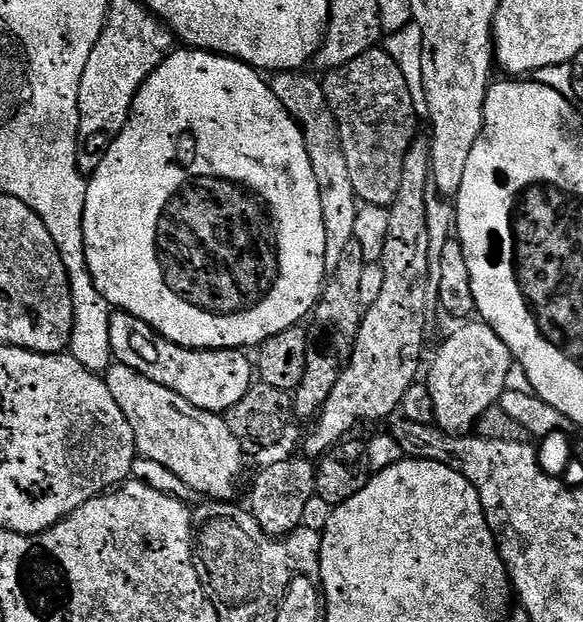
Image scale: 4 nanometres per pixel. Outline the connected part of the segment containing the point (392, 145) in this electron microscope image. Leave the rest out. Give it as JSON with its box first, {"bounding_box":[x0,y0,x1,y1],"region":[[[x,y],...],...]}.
{"bounding_box":[324,48,419,206],"region":[[[374,48],[363,52],[363,56],[355,56],[355,60],[326,73],[324,77],[325,99],[337,121],[343,156],[347,160],[347,172],[351,172],[351,188],[355,188],[358,199],[364,205],[392,206],[399,192],[399,184],[403,184],[409,144],[419,134],[419,115],[413,107],[411,92],[407,92],[407,80],[403,80],[403,72],[399,72],[399,64],[395,64],[395,60],[391,60],[383,48]]]}

